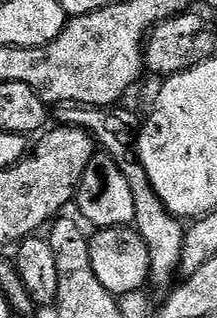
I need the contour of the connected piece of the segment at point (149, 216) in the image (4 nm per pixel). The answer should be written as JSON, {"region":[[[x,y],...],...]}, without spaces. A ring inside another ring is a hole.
{"region":[[[63,104],[58,107],[60,126],[80,126],[92,135],[102,148],[102,151],[114,160],[133,193],[133,212],[135,221],[133,229],[135,233],[145,240],[145,248],[149,248],[149,260],[151,261],[151,277],[149,279],[150,289],[163,290],[167,292],[176,285],[177,277],[182,264],[182,246],[185,226],[175,215],[170,214],[165,204],[157,196],[156,190],[149,182],[149,176],[143,165],[138,161],[136,150],[137,136],[141,120],[136,114],[125,108],[100,108],[97,106],[76,106],[74,104]]]}

